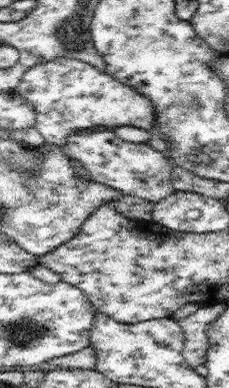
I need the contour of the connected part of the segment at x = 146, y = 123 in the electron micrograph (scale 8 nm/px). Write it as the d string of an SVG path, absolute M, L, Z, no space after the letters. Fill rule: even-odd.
M60 58L37 64L27 71L16 90L34 107L34 128L40 131L48 145L64 148L72 131L96 126L106 126L108 129L135 126L153 132L156 119L152 101L110 74L99 72L91 64L78 59Z

